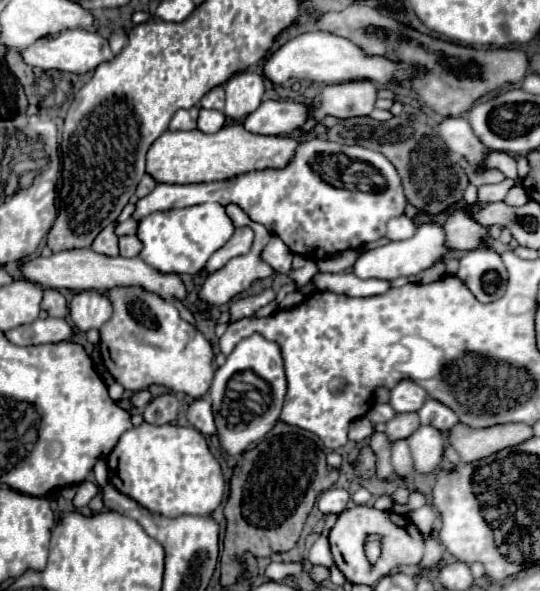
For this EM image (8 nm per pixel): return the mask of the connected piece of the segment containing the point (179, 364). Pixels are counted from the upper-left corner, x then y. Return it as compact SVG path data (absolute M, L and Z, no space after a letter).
M113 288L107 296L113 304L113 316L99 330L101 356L111 376L125 390L139 392L151 384L163 384L195 400L209 392L215 376L211 342L181 318L173 302L159 300L141 288Z

